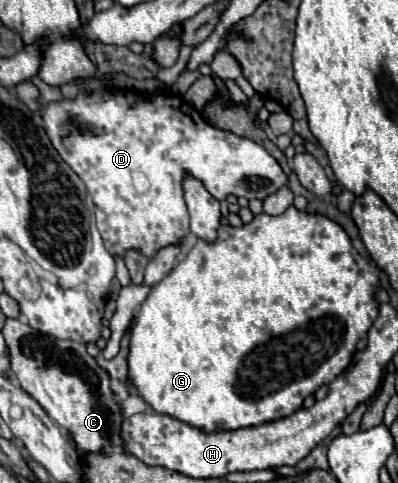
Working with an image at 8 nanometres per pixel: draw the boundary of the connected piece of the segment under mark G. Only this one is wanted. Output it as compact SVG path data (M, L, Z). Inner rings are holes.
M289 206L279 216L261 212L249 224L243 224L239 228L229 224L219 226L215 242L199 238L187 256L151 288L147 300L141 304L131 328L129 382L135 384L139 394L145 398L145 402L151 404L155 412L173 414L173 418L181 418L181 422L189 422L191 426L201 426L201 430L237 430L285 418L301 408L305 396L313 394L319 386L333 382L351 364L357 342L367 336L373 320L379 314L379 302L375 300L379 288L379 268L355 250L351 238L337 222L329 220L323 214L307 214L295 206Z

